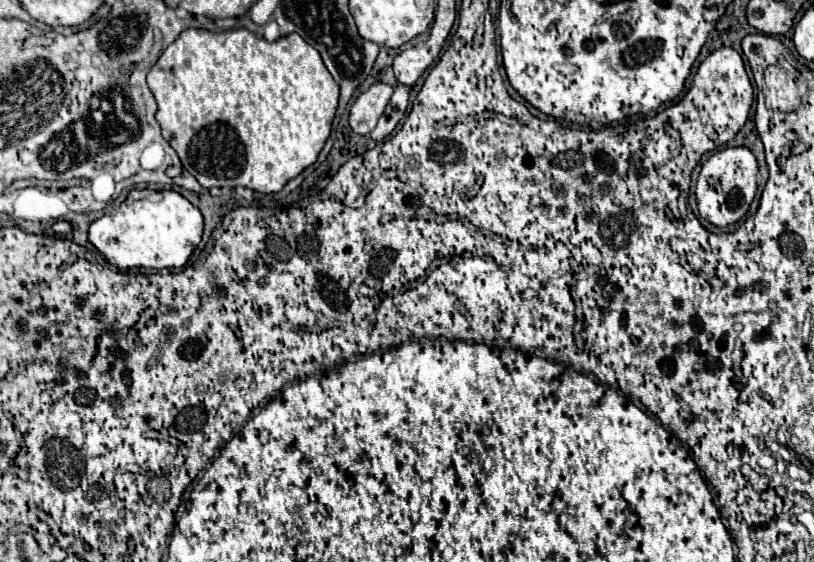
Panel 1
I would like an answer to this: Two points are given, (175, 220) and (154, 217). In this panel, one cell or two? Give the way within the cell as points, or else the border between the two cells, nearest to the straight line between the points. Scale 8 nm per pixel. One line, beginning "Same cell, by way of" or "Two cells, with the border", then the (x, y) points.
Same cell, by way of (165, 218)

